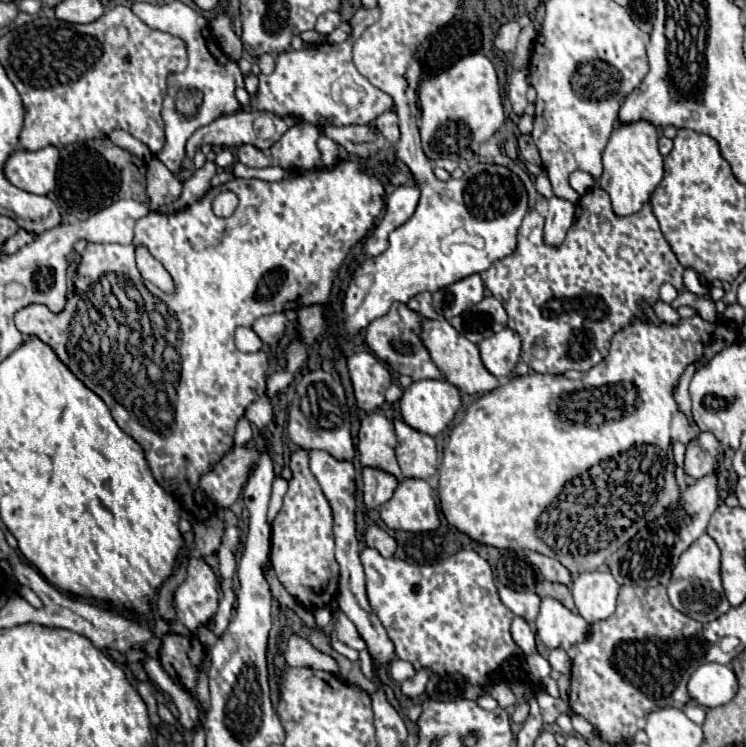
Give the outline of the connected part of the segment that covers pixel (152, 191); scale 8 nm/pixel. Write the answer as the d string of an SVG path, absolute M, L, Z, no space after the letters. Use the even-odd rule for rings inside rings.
M153 157L147 169L147 195L151 199L149 207L153 211L181 195L181 181L175 179L175 175L157 157Z

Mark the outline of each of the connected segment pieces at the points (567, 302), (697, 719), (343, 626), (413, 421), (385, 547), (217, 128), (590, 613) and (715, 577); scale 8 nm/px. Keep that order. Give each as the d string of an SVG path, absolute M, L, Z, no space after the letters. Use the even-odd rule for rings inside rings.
M599 185L579 199L577 219L561 247L551 247L543 241L543 217L539 217L537 211L529 211L523 219L517 239L519 245L515 253L495 261L481 273L481 279L493 297L505 307L509 315L509 329L521 337L521 359L535 373L559 375L569 369L589 371L607 355L611 337L617 331L631 325L637 317L645 319L641 303L653 307L659 299L659 287L665 281L671 281L679 293L685 287L685 269L665 241L649 203L635 215L617 217L611 209L609 195Z
M689 701L685 707L683 707L683 713L697 725L701 725L705 721L705 709L701 705L697 705L695 701Z
M339 613L339 615L335 617L335 629L337 629L337 635L339 635L339 639L341 639L343 643L347 643L349 647L353 647L353 649L357 649L357 651L365 649L365 641L361 639L361 635L357 633L353 621L351 621L345 613Z
M445 379L413 381L411 387L407 387L403 397L401 397L401 417L403 417L403 421L407 425L411 425L413 429L417 429L421 433L427 433L431 437L445 431L459 409L461 409L459 389Z
M377 525L367 527L367 531L365 531L365 543L367 543L367 547L377 549L383 557L393 557L395 549L397 549L395 539L387 531L383 531L381 527L377 527Z
M237 111L233 115L223 115L213 123L201 127L191 135L187 141L187 157L193 157L195 151L209 143L209 145L223 145L223 147L239 147L239 145L253 145L255 147L255 131L253 131L255 111Z
M609 571L581 573L573 581L573 599L579 615L589 623L597 619L607 619L617 607L619 583Z
M705 533L701 535L687 551L683 551L683 555L679 557L679 563L673 569L671 581L667 585L667 595L671 605L685 613L687 617L695 619L695 621L713 621L719 615L729 611L729 601L723 593L721 587L721 575L719 575L719 563L721 563L721 553L717 543Z

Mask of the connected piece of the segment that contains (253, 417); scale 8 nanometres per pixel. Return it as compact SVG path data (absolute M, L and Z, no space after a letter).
M263 395L259 401L251 403L251 405L247 407L247 411L245 411L245 417L247 417L251 423L255 423L257 427L267 429L269 421L273 419L273 403L271 403L271 399L269 399L267 395Z

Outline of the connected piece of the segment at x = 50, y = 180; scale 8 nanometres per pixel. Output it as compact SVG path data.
M43 147L39 151L15 149L15 153L5 163L5 175L15 187L23 191L47 195L55 189L57 163L57 147Z

